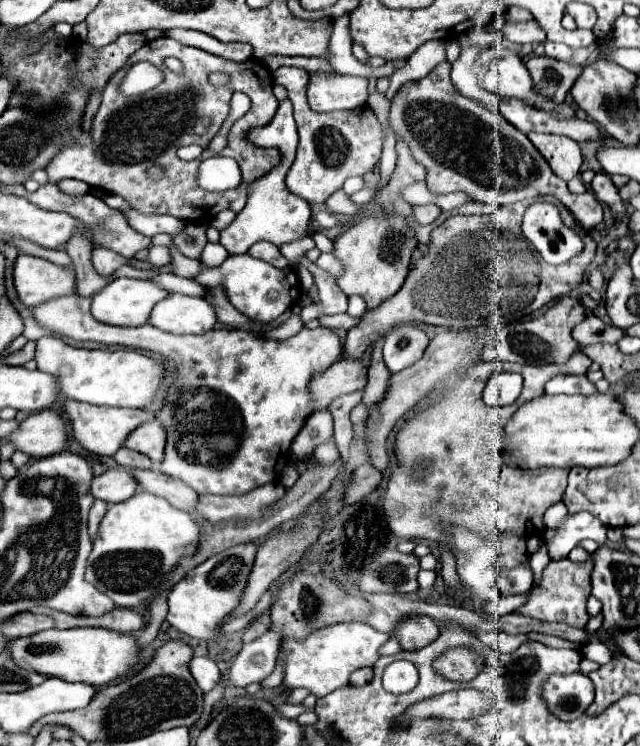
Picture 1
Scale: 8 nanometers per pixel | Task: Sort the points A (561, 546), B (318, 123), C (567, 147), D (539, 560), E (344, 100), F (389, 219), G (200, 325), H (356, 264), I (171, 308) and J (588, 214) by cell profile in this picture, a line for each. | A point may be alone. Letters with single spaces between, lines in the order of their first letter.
A
B
C
D
E
F H
G I
J

